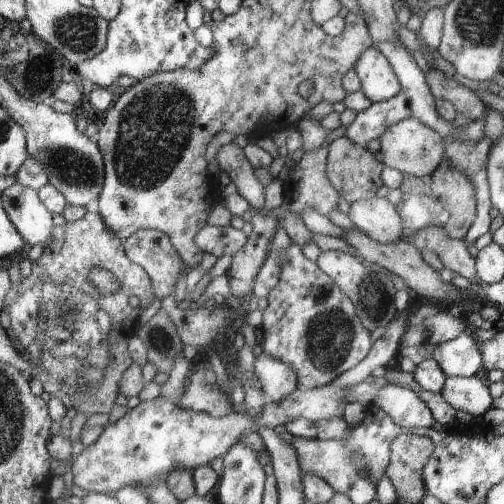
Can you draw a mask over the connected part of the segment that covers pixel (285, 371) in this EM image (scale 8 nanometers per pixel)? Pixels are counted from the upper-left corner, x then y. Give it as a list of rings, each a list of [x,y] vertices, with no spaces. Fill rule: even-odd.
[[[264,351],[255,358],[254,374],[257,375],[268,401],[282,404],[286,396],[290,396],[300,386],[297,381],[297,372],[292,365],[276,360],[274,356]]]

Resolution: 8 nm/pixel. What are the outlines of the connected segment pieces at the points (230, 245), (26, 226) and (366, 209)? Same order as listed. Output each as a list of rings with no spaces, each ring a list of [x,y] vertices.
[[[206,226],[198,232],[196,244],[202,253],[220,258],[226,254],[237,255],[248,243],[249,238],[236,227]]]
[[[15,182],[4,191],[4,206],[12,222],[22,232],[28,246],[48,248],[54,222],[48,208],[40,201],[38,191],[25,188],[22,182]]]
[[[372,196],[368,200],[350,203],[348,216],[357,230],[368,234],[380,244],[399,240],[402,236],[402,219],[397,206],[386,197]]]

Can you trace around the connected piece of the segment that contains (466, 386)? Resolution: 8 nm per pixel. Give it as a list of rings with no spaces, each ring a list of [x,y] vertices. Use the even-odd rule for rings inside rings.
[[[476,375],[448,376],[440,394],[453,409],[462,410],[474,417],[482,417],[493,403],[489,388]]]

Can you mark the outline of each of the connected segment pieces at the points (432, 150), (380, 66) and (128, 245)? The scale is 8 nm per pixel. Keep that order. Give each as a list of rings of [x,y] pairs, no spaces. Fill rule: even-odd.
[[[409,117],[388,126],[380,140],[380,152],[383,164],[389,168],[398,170],[403,174],[410,174],[417,178],[429,176],[445,160],[446,141],[441,133],[435,132],[428,125],[416,118]]]
[[[376,47],[362,52],[361,59],[353,68],[360,80],[361,92],[371,103],[393,99],[401,92],[401,82],[392,62]]]
[[[140,229],[136,233],[128,236],[123,243],[123,248],[127,258],[138,264],[148,274],[153,290],[157,293],[158,300],[170,296],[174,293],[176,284],[180,282],[180,278],[184,274],[189,274],[192,270],[190,264],[186,264],[177,250],[173,248],[173,242],[170,236],[166,236],[164,232],[154,229]]]

